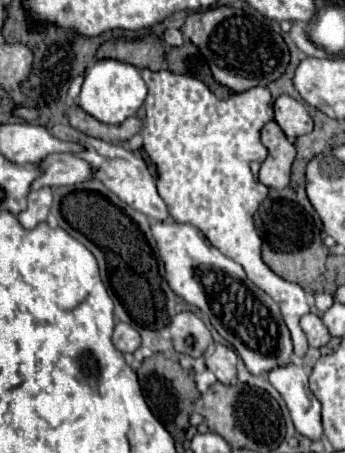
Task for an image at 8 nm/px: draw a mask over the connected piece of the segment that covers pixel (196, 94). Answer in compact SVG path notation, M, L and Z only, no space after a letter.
M141 70L141 76L149 88L145 100L145 126L141 132L143 148L149 154L149 160L157 166L157 190L163 196L171 218L175 222L193 224L195 228L199 228L217 250L221 250L231 260L237 260L245 268L247 278L279 304L283 320L293 338L295 354L301 358L307 352L307 338L299 326L301 316L309 312L305 292L299 284L287 282L275 272L271 272L271 268L261 260L261 238L255 232L253 224L253 216L269 192L253 178L249 168L249 162L263 160L267 156L267 148L261 144L259 132L263 124L273 118L269 90L257 86L239 94L231 94L227 100L219 100L201 80L193 76L179 76L169 70Z

